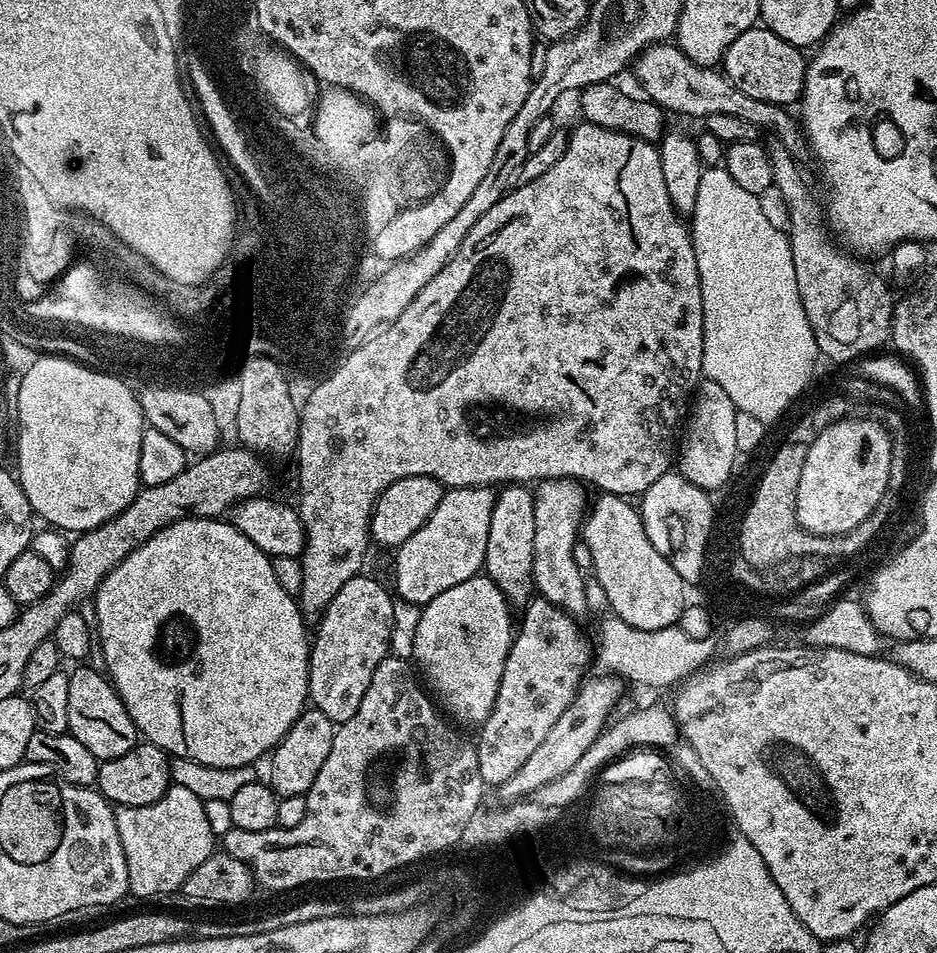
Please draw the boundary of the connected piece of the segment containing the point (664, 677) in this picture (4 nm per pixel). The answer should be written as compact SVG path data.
M608 614L608 617L600 624L600 641L595 641L594 652L598 657L598 664L600 660L601 666L604 667L601 669L605 673L620 677L621 681L628 683L629 680L630 683L641 684L644 688L670 687L671 689L687 680L689 676L701 671L713 659L711 658L712 643L711 639L690 638L690 634L686 634L686 630L682 630L679 626L647 632L638 630L638 626L630 626L622 622L622 618L618 618L615 614Z

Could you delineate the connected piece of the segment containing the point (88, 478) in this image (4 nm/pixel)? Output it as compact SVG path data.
M41 355L30 366L22 380L22 386L18 393L18 412L14 417L15 423L20 423L20 433L14 436L14 456L16 452L16 468L18 479L26 498L30 502L33 513L37 517L41 516L45 520L44 524L59 530L64 534L79 534L89 532L92 528L97 528L106 523L110 518L114 518L120 512L134 502L137 492L142 485L140 482L140 451L142 450L142 434L144 433L146 423L143 410L140 408L140 397L127 384L127 379L113 374L111 371L97 370L95 367L89 367L87 364L79 364L76 360L69 360L67 356Z

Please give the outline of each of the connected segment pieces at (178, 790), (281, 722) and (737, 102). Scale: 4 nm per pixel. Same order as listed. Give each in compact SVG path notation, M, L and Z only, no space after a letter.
M172 784L158 798L158 802L150 802L150 806L126 806L115 809L118 838L122 842L122 854L126 854L126 870L128 871L128 891L140 900L148 900L151 896L164 896L167 892L179 893L184 887L186 878L210 858L217 847L217 837L210 830L210 818L206 818L204 801L184 787Z
M190 516L186 520L176 520L170 526L166 526L162 530L158 530L158 534L154 534L142 546L135 548L129 556L123 560L114 570L110 570L110 574L106 574L106 578L98 586L94 597L96 605L96 614L98 618L98 632L101 635L102 651L105 654L106 664L108 666L108 678L116 687L116 693L120 695L120 701L126 706L126 710L130 714L130 718L136 724L136 731L147 743L158 746L169 757L179 758L181 760L193 760L194 762L202 762L202 766L210 766L211 768L237 768L238 766L246 766L247 764L255 765L259 756L267 757L275 748L276 743L286 735L290 730L290 726L294 726L296 719L300 717L300 713L304 711L309 703L308 699L308 657L310 655L310 628L307 628L306 617L300 610L297 597L286 594L286 590L282 590L278 577L274 574L274 566L266 553L258 550L258 546L254 546L254 542L250 542L250 538L246 538L246 534L242 534L239 530L224 518L201 518L198 516Z
M675 43L653 44L644 49L634 61L636 76L644 87L643 95L660 105L665 113L677 112L680 116L700 116L707 118L710 114L731 114L750 122L755 128L769 132L769 137L778 139L786 146L792 157L800 158L806 152L806 137L803 127L795 115L792 116L783 104L771 104L750 98L742 94L734 82L716 68L703 68L690 58Z

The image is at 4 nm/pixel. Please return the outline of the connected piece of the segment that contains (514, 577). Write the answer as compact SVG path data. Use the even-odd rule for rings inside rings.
M508 484L496 492L490 530L486 541L483 571L502 590L513 609L520 610L533 599L532 559L534 558L534 492L523 484Z

